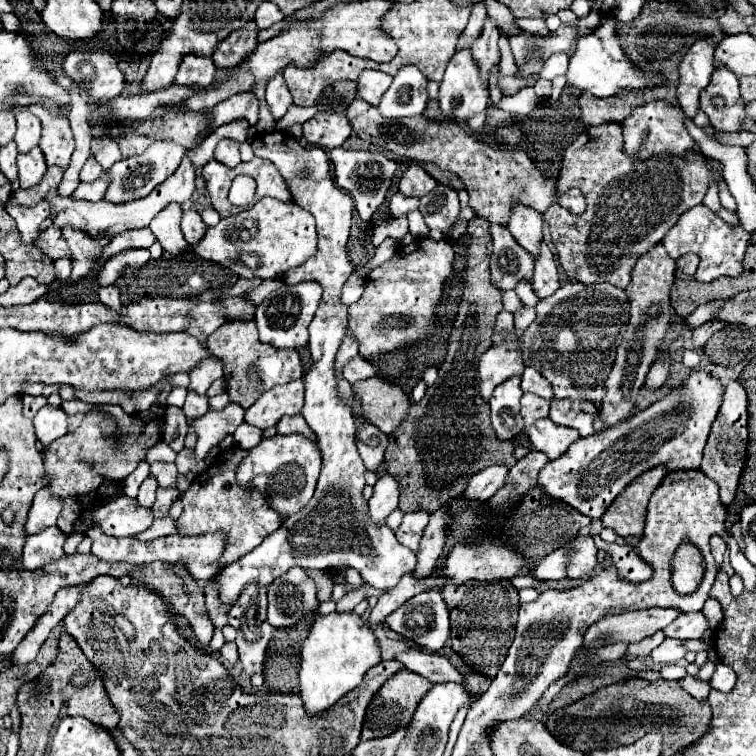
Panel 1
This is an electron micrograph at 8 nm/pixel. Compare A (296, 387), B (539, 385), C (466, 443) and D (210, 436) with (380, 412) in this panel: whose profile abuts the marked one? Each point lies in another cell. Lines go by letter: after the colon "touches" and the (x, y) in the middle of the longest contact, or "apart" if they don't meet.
A: apart
B: apart
C: touches (403, 420)
D: apart

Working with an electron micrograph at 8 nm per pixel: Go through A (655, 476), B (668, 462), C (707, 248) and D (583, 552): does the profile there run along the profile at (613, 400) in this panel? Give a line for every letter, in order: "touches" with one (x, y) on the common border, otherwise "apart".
A: apart
B: touches (617, 422)
C: touches (666, 251)
D: apart

